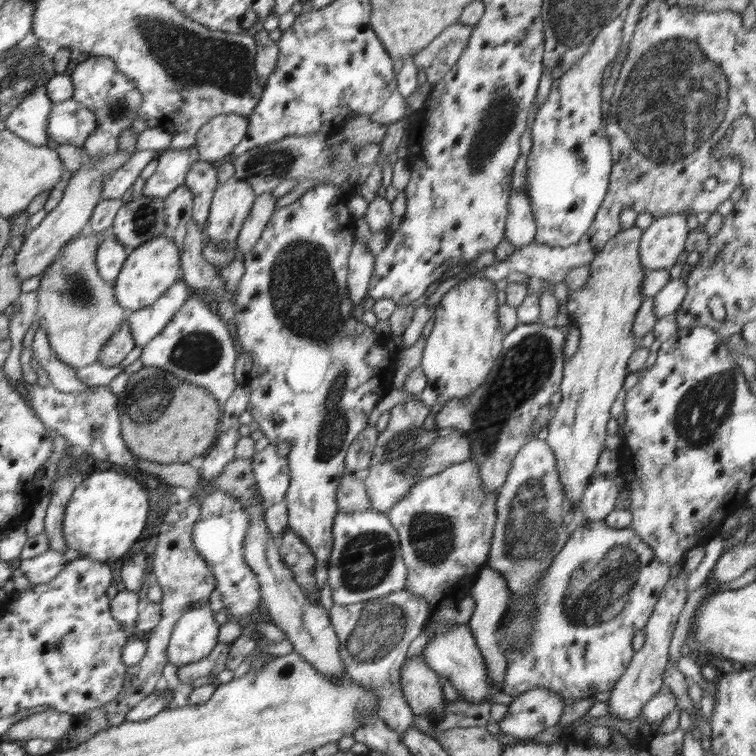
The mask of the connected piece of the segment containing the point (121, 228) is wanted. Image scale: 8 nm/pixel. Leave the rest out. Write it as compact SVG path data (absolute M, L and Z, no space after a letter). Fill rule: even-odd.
M138 197L123 204L116 213L112 230L129 255L137 246L163 234L166 215L154 206L154 197Z

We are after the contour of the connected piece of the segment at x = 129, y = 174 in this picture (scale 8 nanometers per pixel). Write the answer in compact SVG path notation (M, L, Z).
M141 150L131 156L128 162L117 168L102 184L101 200L120 199L134 181L138 180L146 165L157 159L159 154L157 150Z

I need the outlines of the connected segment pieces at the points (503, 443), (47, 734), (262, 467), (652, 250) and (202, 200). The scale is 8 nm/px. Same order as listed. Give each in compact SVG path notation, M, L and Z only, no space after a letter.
M535 321L532 323L519 323L505 335L501 354L496 361L486 381L464 399L453 399L446 402L441 408L436 409L433 426L436 429L448 427L462 432L463 437L470 440L472 454L469 458L478 464L479 475L482 481L484 494L500 492L507 474L512 466L512 461L518 451L527 442L537 439L543 427L547 427L553 416L550 416L550 402L552 396L558 391L563 378L563 367L567 361L564 356L564 332L560 327L542 327Z
M47 709L36 715L30 715L24 721L18 721L10 727L8 738L25 742L28 739L57 740L68 731L72 731L75 716L54 709Z
M269 444L252 458L255 483L264 500L264 507L268 509L284 500L289 487L287 457L280 456L276 445Z
M666 215L653 220L642 233L639 244L639 259L646 270L669 269L682 254L689 228L686 226L687 215Z
M202 160L192 164L185 178L185 184L193 194L193 213L191 218L195 220L199 229L204 232L209 215L211 200L217 187L217 168L212 163Z

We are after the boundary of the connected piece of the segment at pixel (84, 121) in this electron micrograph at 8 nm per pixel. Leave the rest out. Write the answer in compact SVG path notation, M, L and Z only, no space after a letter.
M74 98L53 103L48 133L59 144L82 147L97 128L97 115Z

